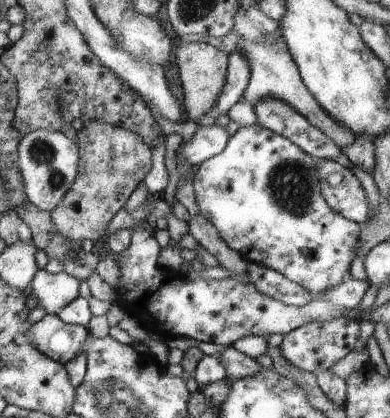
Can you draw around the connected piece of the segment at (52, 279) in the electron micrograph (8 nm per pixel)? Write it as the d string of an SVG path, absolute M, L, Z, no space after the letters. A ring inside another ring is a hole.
M45 269L36 271L31 280L32 293L39 300L47 314L53 314L58 309L69 305L79 297L80 281L68 273L50 274Z

